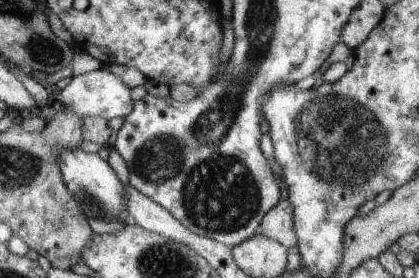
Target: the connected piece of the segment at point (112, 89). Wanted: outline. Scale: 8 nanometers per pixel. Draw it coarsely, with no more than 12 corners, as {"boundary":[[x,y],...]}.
{"boundary":[[100,68],[55,88],[57,107],[82,118],[132,112],[131,88]]}

